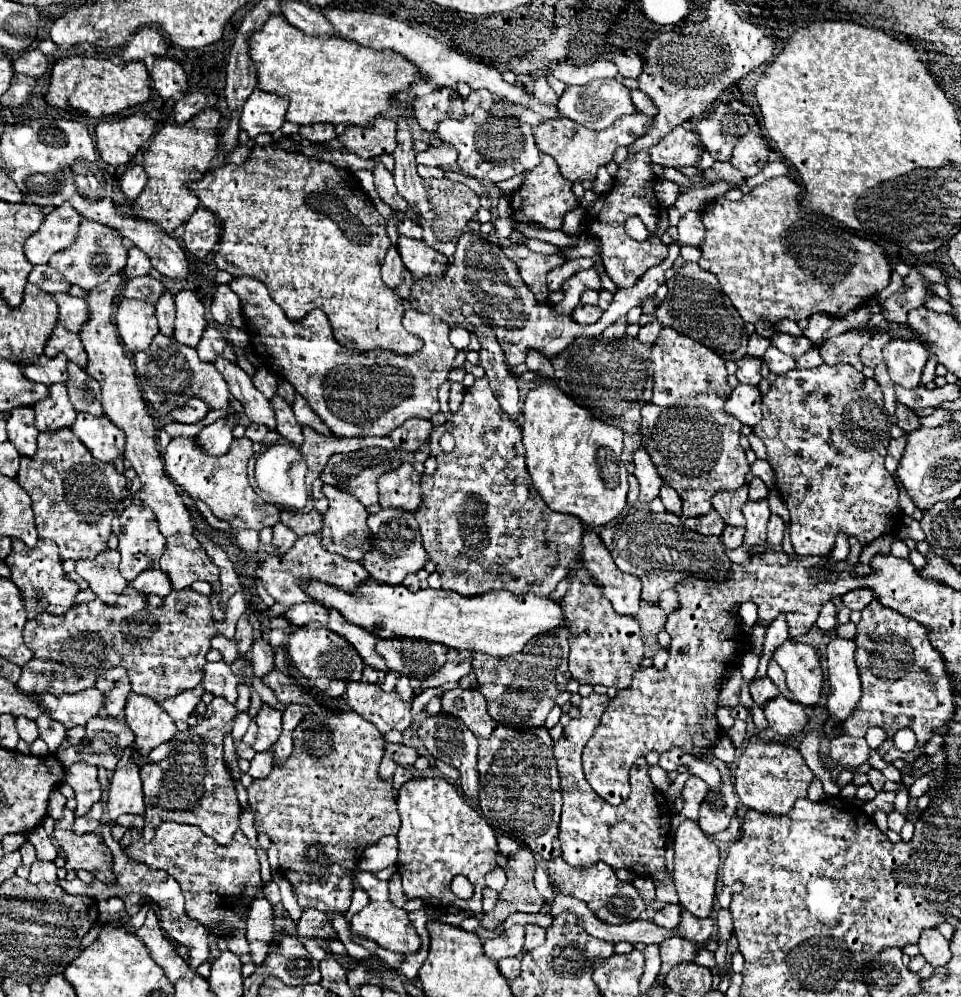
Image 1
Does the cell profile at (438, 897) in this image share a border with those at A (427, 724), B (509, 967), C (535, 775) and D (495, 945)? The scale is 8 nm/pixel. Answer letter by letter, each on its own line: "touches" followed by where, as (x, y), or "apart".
A: touches (463, 795)
B: apart
C: touches (486, 820)
D: apart

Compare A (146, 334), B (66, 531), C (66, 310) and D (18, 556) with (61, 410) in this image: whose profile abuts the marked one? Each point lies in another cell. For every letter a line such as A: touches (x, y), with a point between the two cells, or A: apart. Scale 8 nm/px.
A: apart
B: touches (54, 431)
C: apart
D: apart

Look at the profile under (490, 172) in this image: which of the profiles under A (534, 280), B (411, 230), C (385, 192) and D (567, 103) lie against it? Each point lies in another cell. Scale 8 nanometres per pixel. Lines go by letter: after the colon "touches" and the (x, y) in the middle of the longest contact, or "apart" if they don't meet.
A: apart
B: apart
C: apart
D: apart

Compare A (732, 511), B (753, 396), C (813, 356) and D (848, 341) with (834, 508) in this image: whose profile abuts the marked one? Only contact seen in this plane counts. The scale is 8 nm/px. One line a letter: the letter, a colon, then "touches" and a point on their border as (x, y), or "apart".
A: apart
B: touches (761, 411)
C: touches (810, 368)
D: touches (843, 362)

